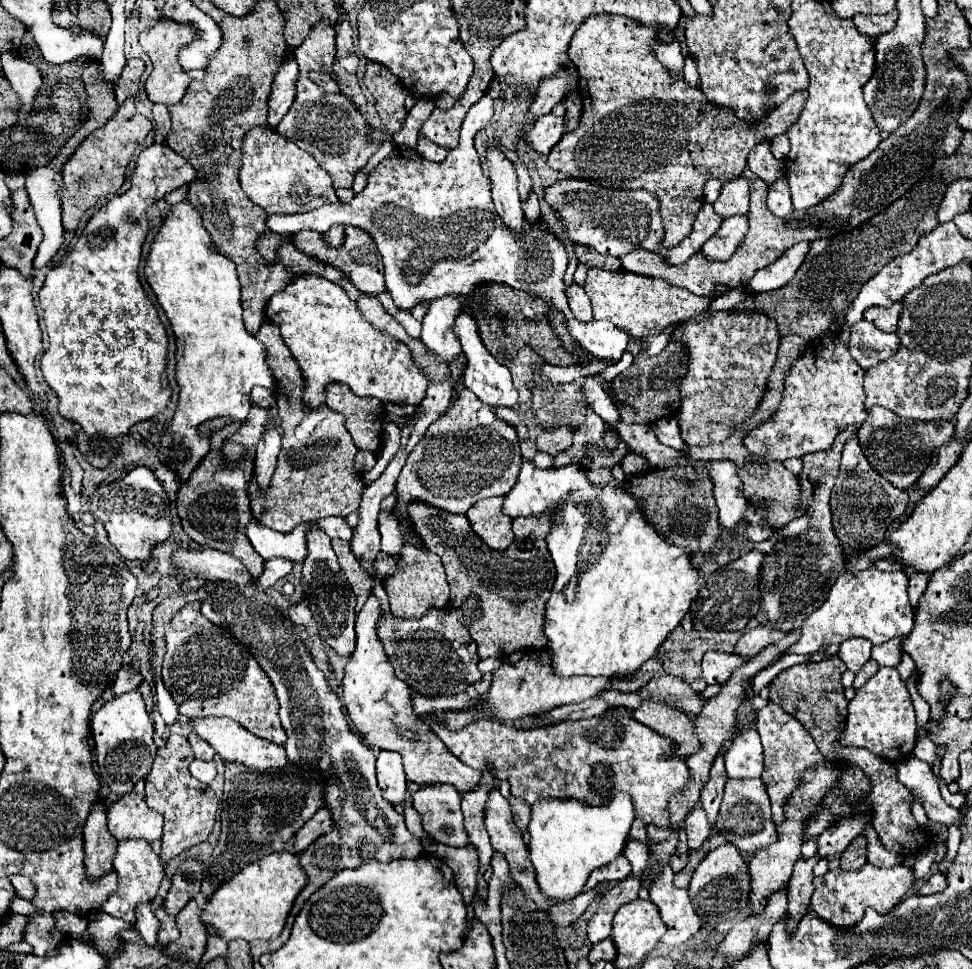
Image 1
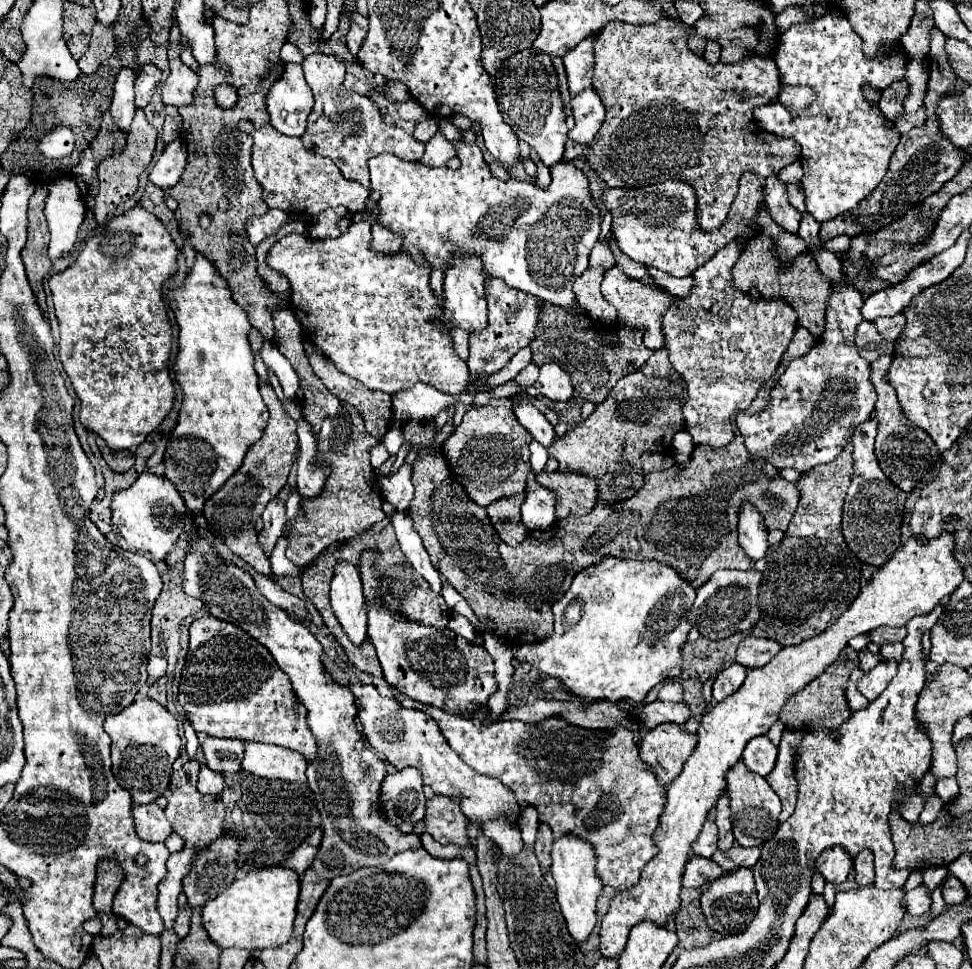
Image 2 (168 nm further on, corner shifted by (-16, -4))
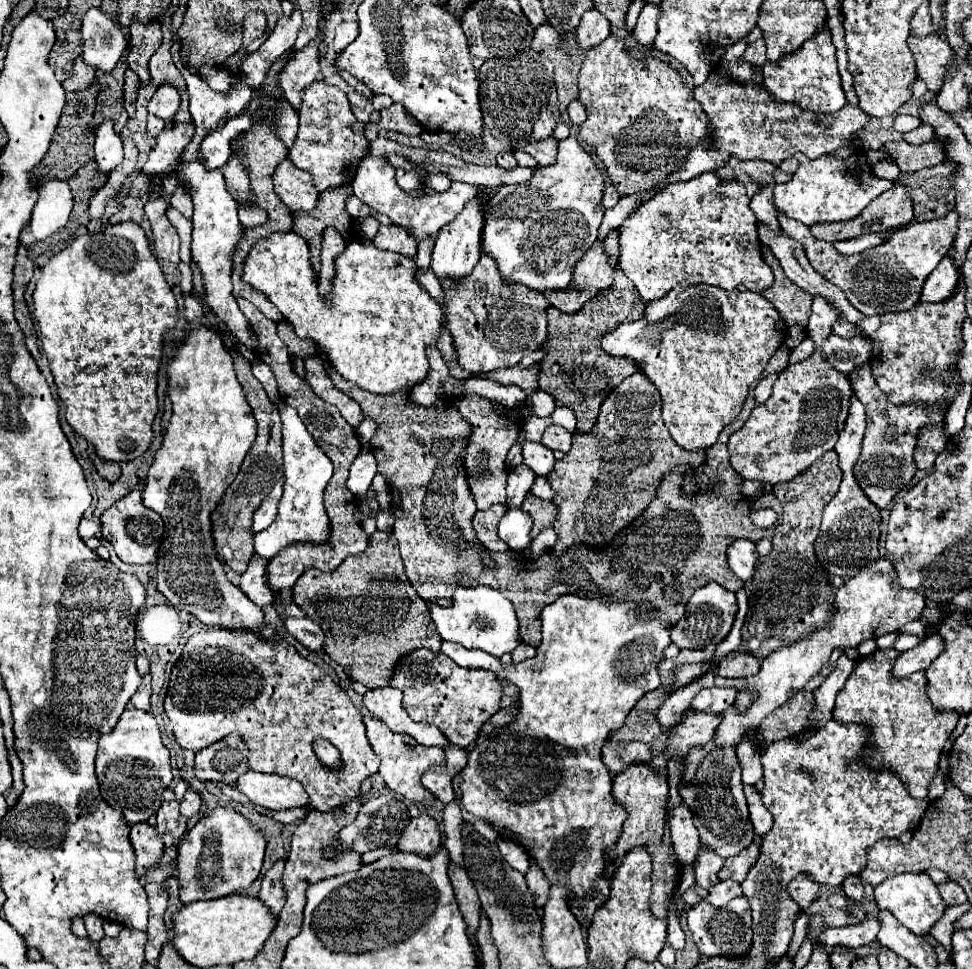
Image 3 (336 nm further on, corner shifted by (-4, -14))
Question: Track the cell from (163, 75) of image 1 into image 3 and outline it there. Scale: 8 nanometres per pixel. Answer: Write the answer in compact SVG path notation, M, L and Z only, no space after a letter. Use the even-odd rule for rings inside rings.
M164 83L156 89L154 97L150 99L148 113L170 121L174 117L174 113L178 111L178 107L180 107L180 93L172 85Z

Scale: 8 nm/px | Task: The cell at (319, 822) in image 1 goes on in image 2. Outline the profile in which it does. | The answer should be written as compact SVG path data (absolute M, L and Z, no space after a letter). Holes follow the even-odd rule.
M316 829L312 835L308 835L308 837L288 855L288 859L280 861L280 867L292 869L294 873L302 875L302 873L308 869L308 865L312 863L316 849L320 847L320 837L322 837L322 833L320 833L320 829Z

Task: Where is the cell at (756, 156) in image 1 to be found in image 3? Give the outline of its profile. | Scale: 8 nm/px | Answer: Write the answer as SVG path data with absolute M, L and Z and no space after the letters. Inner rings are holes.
M758 223L758 235L760 235L760 241L762 241L764 245L768 245L770 251L776 255L776 259L780 261L780 265L782 265L782 269L784 269L784 273L786 273L786 277L788 277L790 281L794 281L798 287L802 287L804 291L808 291L808 293L812 293L812 295L822 295L822 297L826 297L828 303L832 303L836 309L842 311L842 319L850 321L852 325L856 325L856 321L860 321L860 319L864 317L860 311L856 311L856 309L848 303L846 295L844 295L836 285L824 281L824 277L820 277L820 275L812 269L812 265L808 263L808 259L806 259L806 255L804 255L804 249L802 249L800 243L796 243L790 235L784 235L784 231L768 231L768 227L760 227L760 223Z

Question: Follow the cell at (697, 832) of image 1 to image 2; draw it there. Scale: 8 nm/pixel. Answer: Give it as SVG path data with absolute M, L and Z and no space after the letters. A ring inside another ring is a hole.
M710 809L706 815L706 821L702 825L702 831L698 835L698 839L692 843L692 851L698 857L712 857L716 851L716 841L718 841L718 833L716 833L716 823L714 823L716 811Z

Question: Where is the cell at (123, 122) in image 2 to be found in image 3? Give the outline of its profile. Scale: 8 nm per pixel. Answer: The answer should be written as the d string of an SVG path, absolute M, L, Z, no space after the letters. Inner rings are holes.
M106 119L98 129L96 129L96 163L100 173L110 173L118 163L122 163L122 141L120 135L114 131L114 121Z

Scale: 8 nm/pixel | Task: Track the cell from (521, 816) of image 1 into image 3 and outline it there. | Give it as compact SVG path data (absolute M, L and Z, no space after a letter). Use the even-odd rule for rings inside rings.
M530 859L530 869L526 873L526 881L528 881L528 887L534 895L534 903L536 907L542 907L548 899L548 889L550 889L550 883L548 879L544 879L544 871L540 871L538 863L534 859Z

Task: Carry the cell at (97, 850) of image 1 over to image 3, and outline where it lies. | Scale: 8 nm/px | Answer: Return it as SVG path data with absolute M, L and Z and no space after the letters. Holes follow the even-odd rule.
M84 915L84 925L86 925L86 931L88 931L88 939L92 943L98 943L102 937L104 937L104 929L102 929L102 923L104 919L98 917L98 915Z

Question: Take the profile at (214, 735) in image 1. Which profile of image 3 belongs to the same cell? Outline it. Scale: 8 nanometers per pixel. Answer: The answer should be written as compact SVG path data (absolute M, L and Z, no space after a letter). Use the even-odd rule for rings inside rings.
M250 769L236 781L236 787L252 803L276 811L290 807L304 807L310 801L302 785L284 775L266 775Z

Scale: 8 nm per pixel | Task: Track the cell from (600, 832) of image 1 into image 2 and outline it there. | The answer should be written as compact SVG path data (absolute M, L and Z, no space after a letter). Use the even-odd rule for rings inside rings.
M560 837L554 841L550 873L556 881L556 899L566 919L566 927L576 943L588 941L596 927L596 899L602 891L602 885L596 881L594 865L596 855L592 853L592 845L588 845L588 841L580 841L580 837Z

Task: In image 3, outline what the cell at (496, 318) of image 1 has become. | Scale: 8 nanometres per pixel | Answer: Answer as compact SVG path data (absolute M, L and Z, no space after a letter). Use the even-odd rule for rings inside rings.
M610 231L604 239L604 251L610 259L610 265L616 267L614 285L592 297L580 311L576 313L562 313L556 311L556 307L548 307L548 337L540 345L544 351L542 361L538 363L538 385L540 389L554 395L556 405L566 405L576 413L578 419L578 431L590 431L596 423L600 403L616 389L622 379L636 373L636 365L632 359L614 357L606 351L600 351L600 335L608 331L608 327L618 327L620 323L632 323L644 317L646 303L640 303L640 295L636 295L636 287L632 287L632 281L626 279L626 275L618 269L618 231Z

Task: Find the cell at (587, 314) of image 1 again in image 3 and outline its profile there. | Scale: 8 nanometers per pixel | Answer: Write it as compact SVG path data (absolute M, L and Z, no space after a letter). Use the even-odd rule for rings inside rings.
M596 243L574 267L572 281L562 291L546 291L546 299L562 313L576 313L590 297L612 285L614 269L608 263L602 243Z

